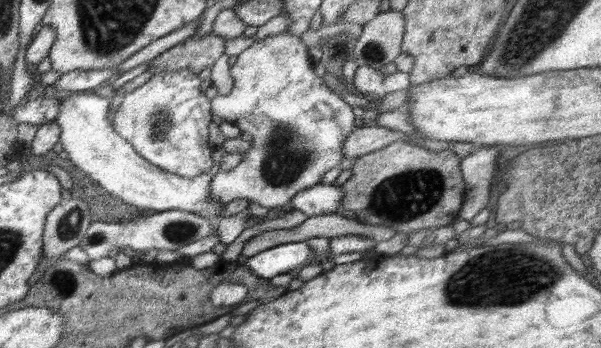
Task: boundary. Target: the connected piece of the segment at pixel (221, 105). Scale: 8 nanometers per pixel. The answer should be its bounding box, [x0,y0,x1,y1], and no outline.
[210,30,359,208]

